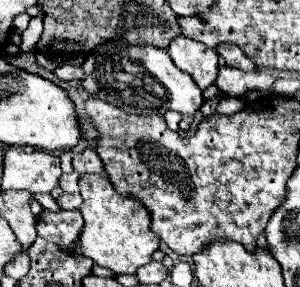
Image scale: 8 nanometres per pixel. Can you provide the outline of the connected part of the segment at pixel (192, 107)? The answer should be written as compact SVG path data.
M125 40L105 42L87 56L81 68L85 70L83 88L95 94L95 98L115 104L117 108L131 114L163 116L167 110L175 110L183 116L179 122L179 130L189 128L195 114L205 102L195 80L181 72L167 52L153 46L131 46Z

